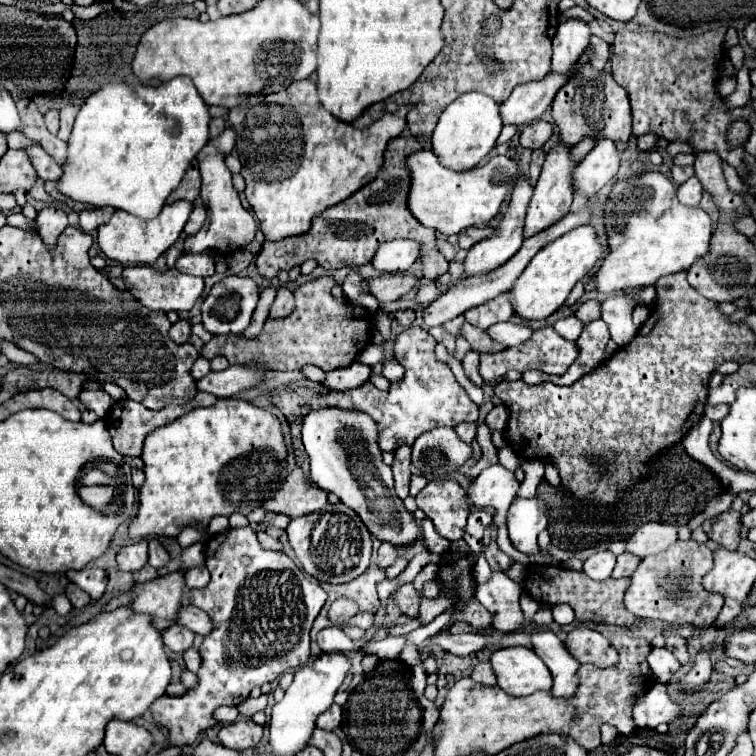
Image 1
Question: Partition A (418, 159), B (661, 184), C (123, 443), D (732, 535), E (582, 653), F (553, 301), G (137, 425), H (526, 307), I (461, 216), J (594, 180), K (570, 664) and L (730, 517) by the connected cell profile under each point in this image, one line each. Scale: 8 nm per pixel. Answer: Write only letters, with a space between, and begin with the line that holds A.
A I
B
C G
D L
E
F H
J
K

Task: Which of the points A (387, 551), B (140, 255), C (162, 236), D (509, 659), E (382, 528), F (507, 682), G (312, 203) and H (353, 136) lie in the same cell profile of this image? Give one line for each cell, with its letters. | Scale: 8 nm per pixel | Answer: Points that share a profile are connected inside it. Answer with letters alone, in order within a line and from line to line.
A
B C
D F
E
G H

